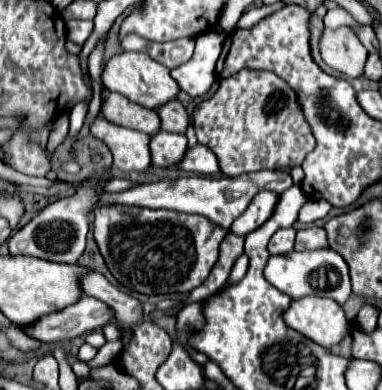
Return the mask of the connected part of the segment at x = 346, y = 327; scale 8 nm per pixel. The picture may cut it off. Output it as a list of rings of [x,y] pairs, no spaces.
[[[319,296],[293,300],[283,318],[293,330],[327,350],[337,346],[353,328],[351,320],[337,302]]]

